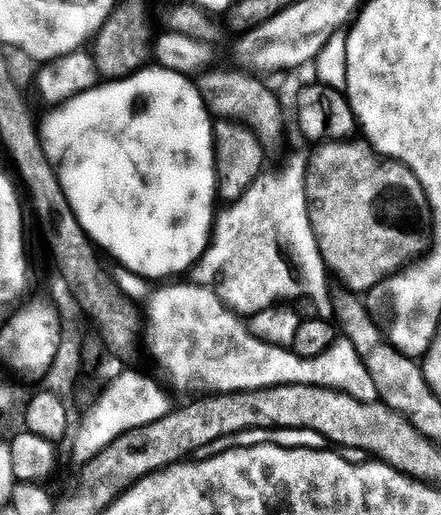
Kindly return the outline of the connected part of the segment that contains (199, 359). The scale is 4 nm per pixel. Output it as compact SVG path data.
M172 282L167 286L160 286L156 293L153 291L147 297L146 308L146 344L152 350L157 362L164 367L164 372L176 384L201 384L214 394L225 392L253 392L263 388L273 388L283 384L313 384L319 388L333 388L336 392L344 392L350 398L358 398L363 404L375 404L379 401L378 390L370 373L363 365L362 358L350 341L340 338L320 357L311 360L298 357L287 347L275 348L275 343L260 339L249 331L249 325L231 309L225 307L216 297L211 288L201 288L195 282Z

